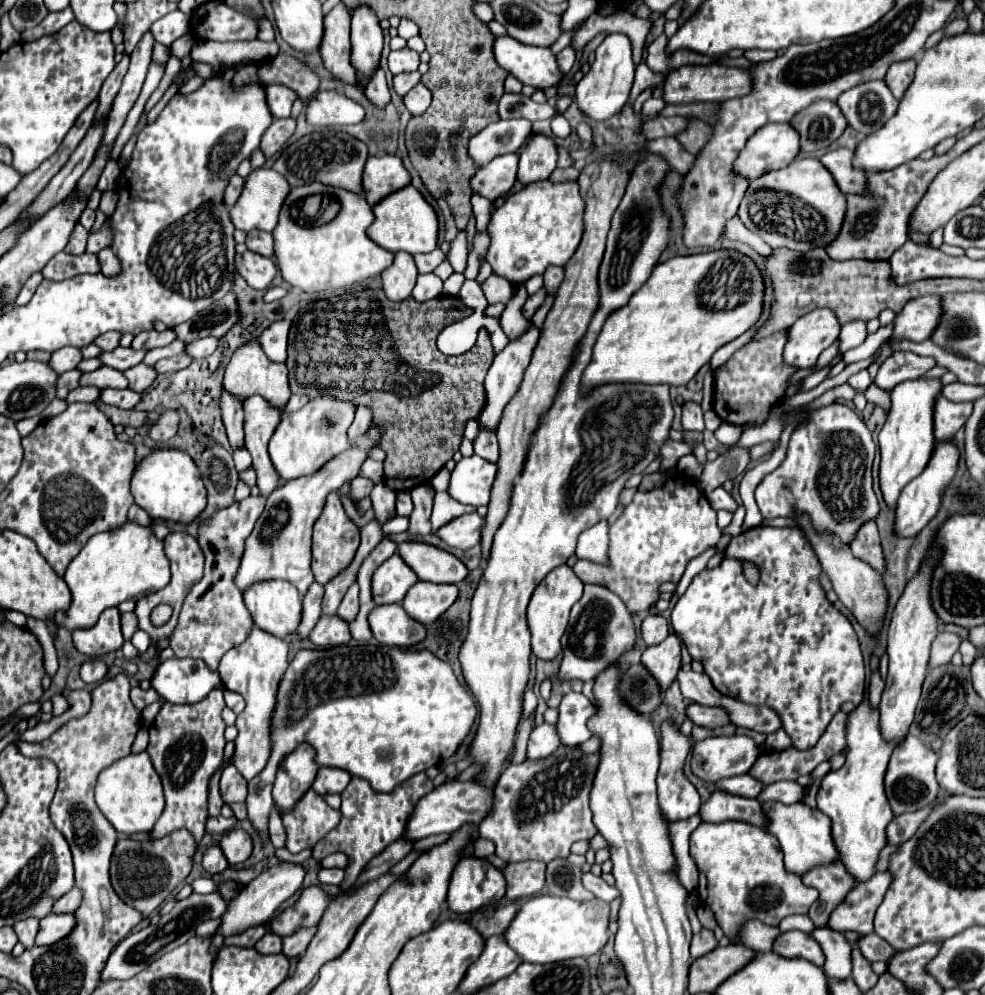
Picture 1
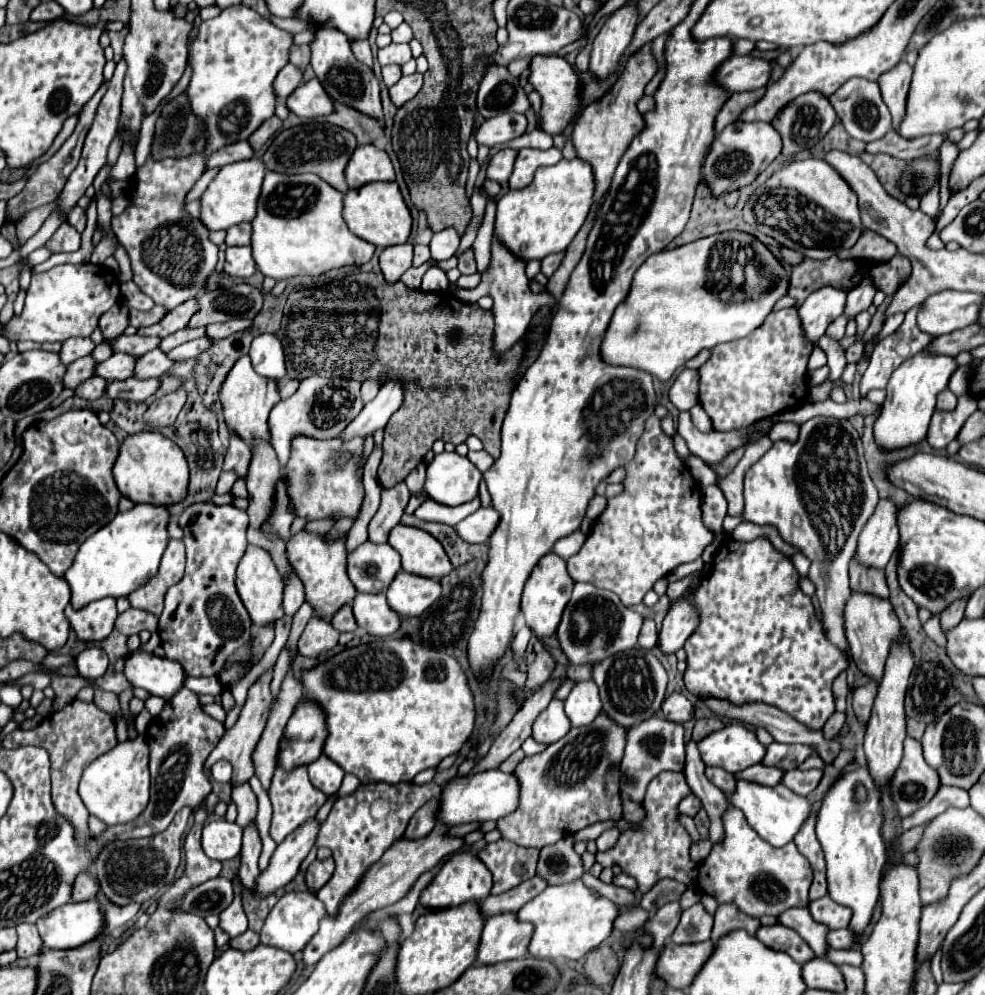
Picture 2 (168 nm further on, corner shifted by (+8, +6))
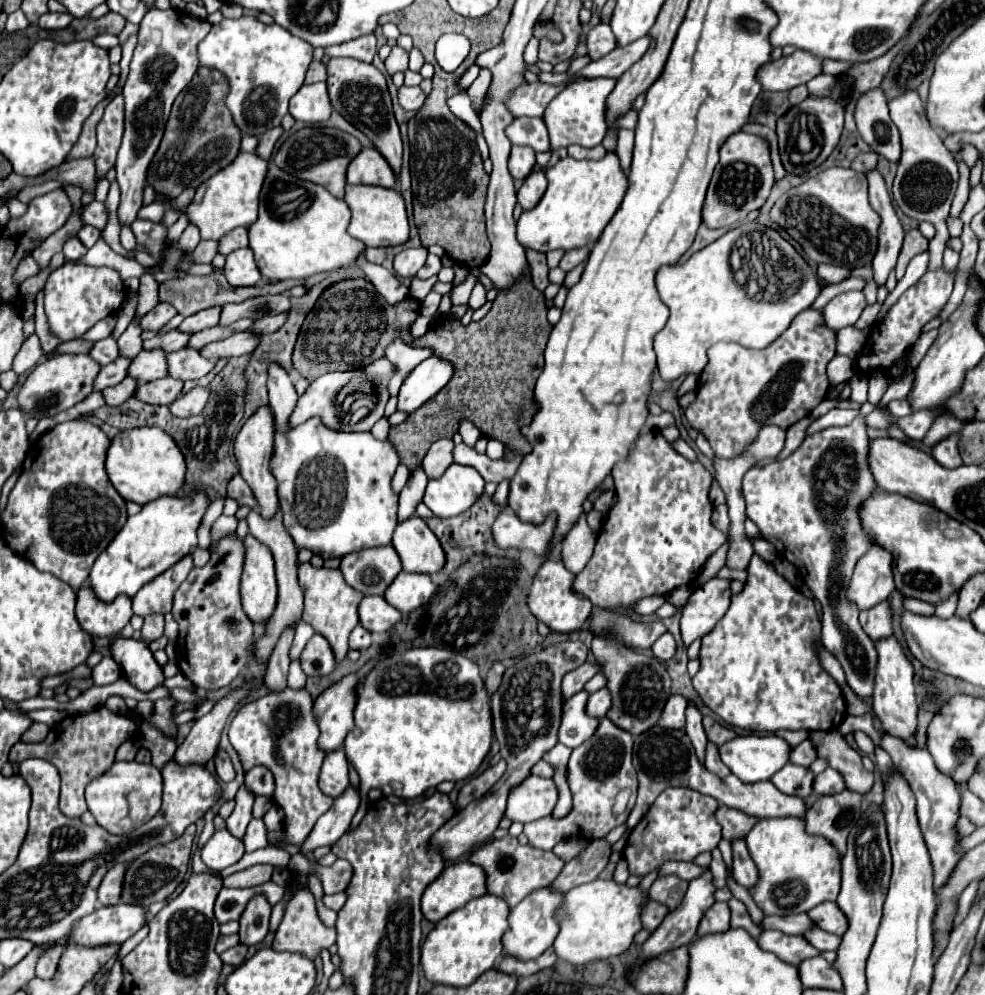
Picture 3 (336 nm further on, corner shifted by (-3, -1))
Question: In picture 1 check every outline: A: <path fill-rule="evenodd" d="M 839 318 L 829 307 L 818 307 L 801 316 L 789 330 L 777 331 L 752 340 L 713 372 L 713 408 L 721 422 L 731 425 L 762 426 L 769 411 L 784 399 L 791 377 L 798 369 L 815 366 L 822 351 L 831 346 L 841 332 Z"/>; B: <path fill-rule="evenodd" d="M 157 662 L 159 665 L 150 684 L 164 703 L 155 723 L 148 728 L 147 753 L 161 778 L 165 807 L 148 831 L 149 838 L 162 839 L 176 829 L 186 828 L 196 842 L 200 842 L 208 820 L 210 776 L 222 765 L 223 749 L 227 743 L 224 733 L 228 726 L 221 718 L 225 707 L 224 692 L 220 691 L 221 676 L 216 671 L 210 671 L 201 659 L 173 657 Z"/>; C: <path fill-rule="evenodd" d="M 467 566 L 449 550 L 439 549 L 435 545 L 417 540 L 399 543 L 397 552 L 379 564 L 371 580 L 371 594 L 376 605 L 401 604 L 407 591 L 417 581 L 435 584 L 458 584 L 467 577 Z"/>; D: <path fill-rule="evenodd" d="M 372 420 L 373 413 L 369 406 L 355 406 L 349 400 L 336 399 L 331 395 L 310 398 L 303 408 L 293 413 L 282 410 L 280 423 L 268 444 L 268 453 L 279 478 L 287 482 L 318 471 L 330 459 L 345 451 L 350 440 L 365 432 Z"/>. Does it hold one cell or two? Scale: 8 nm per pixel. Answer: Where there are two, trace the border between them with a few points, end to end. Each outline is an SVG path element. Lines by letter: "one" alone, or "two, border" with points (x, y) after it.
A: two, border (788, 330), (787, 342), (783, 347), (783, 359), (788, 364), (798, 368)
B: two, border (219, 688), (214, 688), (197, 702), (185, 704), (164, 702)
C: two, border (397, 551), (402, 560), (420, 579)
D: two, border (356, 406), (352, 422), (347, 430), (347, 438), (349, 440)

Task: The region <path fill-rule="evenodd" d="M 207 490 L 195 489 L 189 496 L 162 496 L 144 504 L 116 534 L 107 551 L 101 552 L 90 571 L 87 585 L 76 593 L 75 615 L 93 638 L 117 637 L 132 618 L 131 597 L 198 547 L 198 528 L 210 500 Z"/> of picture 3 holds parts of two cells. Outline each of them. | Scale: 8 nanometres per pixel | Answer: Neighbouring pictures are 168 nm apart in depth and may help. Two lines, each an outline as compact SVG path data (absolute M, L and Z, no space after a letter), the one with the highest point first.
M195 489L189 496L162 496L144 504L116 534L107 551L101 552L90 571L88 584L103 602L112 602L119 595L133 597L145 584L151 583L198 547L198 528L202 524L210 500L207 490Z
M87 584L75 591L75 615L83 630L93 638L117 637L132 618L132 600L128 595L103 602Z

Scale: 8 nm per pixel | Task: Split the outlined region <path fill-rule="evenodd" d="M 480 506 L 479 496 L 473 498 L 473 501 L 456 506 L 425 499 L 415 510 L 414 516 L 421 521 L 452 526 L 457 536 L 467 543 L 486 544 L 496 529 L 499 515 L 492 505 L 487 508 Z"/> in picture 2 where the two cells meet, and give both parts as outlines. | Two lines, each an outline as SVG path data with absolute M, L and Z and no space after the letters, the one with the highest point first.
M479 496L473 498L473 501L456 506L442 505L437 501L425 499L423 504L415 510L414 516L421 521L454 527L454 525L459 524L459 521L477 511L480 506Z
M491 505L487 508L477 508L477 511L459 521L453 528L462 541L470 544L486 544L498 521L499 515Z

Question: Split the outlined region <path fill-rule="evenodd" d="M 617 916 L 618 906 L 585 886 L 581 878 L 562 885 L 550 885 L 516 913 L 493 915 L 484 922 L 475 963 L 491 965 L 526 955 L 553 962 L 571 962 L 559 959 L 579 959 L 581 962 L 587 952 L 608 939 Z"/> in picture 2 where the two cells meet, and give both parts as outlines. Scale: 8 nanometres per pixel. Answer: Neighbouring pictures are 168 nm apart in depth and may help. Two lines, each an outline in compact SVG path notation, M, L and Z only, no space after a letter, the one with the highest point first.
M581 878L562 885L545 887L539 895L516 912L517 921L533 925L533 933L527 947L528 955L553 962L571 962L559 959L583 961L587 952L596 949L608 939L617 916L618 906L585 886Z
M516 913L489 917L484 922L475 963L491 965L528 955L527 947L532 933L533 925L517 921Z

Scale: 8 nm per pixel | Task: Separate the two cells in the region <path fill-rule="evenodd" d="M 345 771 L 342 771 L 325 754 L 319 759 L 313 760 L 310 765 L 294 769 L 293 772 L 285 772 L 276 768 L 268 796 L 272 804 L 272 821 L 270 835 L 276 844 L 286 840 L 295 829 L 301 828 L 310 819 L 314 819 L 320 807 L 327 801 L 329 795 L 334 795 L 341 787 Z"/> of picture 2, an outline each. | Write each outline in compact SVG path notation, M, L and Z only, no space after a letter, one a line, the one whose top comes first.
M325 754L307 765L308 777L311 784L320 789L325 795L334 795L341 787L345 771L342 771Z
M307 766L294 769L293 772L285 772L276 768L273 774L272 783L268 792L272 804L272 821L270 835L276 844L286 840L295 829L301 828L310 819L314 819L320 807L327 801L328 795L311 784L308 777Z

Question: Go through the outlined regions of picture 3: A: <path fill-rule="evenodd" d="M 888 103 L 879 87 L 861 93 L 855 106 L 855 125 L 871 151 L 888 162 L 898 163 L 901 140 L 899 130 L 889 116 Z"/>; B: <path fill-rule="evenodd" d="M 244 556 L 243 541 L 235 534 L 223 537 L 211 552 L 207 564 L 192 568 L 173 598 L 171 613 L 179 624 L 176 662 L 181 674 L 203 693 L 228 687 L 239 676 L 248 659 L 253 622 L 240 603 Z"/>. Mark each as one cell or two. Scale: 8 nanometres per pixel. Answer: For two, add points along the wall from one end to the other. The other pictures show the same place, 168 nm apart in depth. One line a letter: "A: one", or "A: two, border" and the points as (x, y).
A: one
B: one

